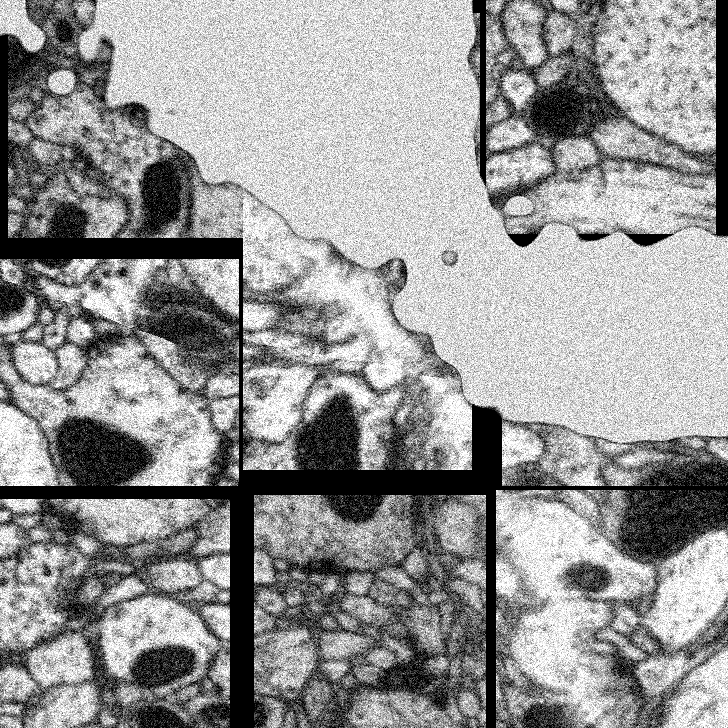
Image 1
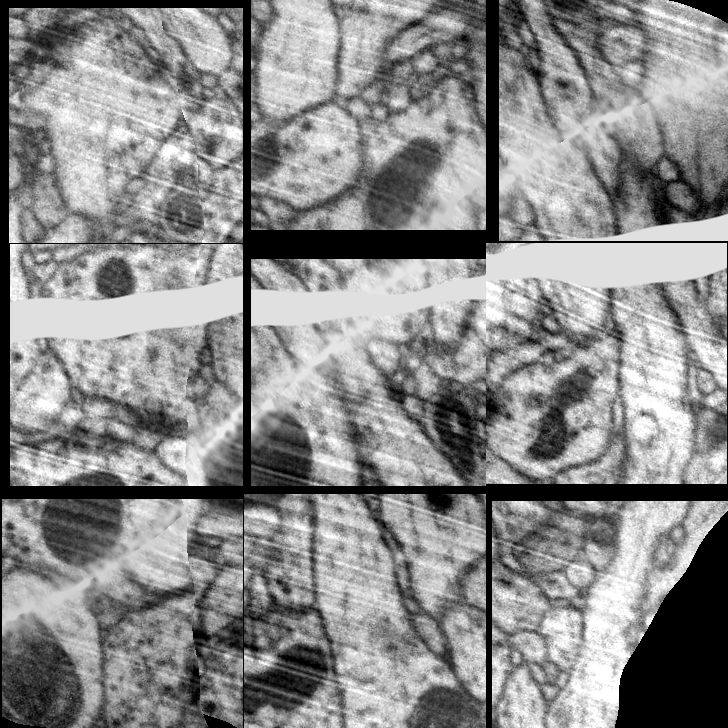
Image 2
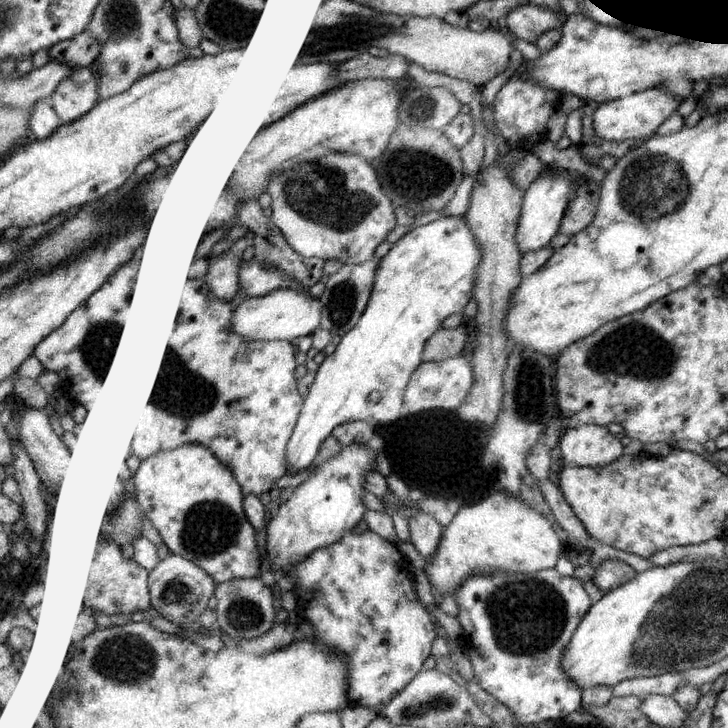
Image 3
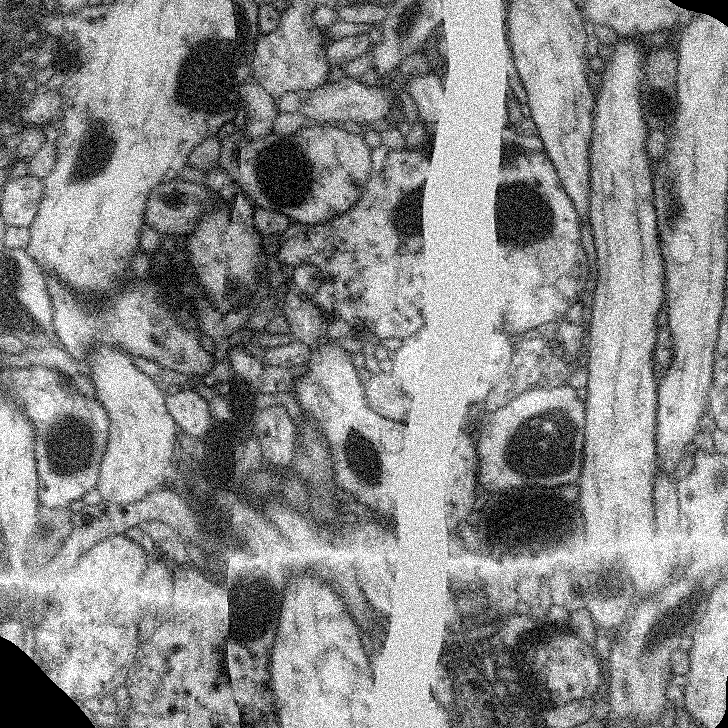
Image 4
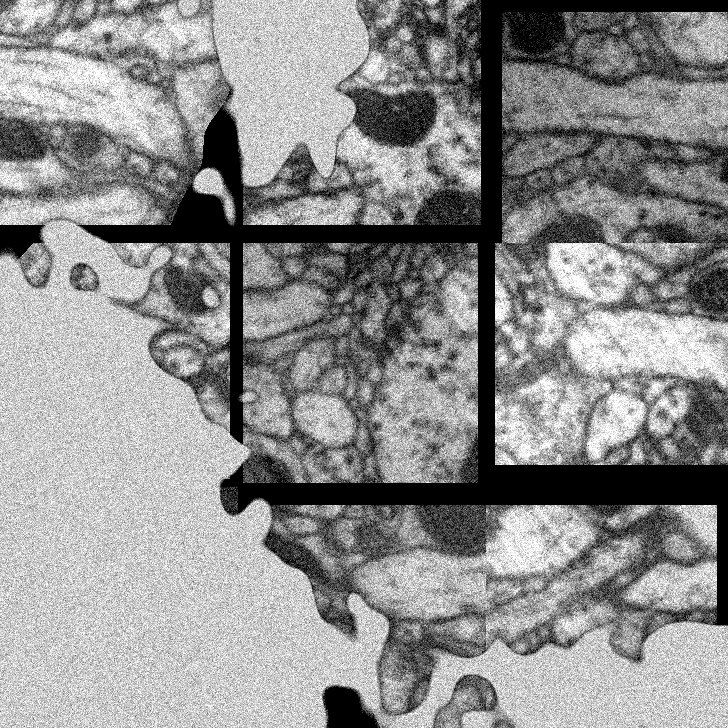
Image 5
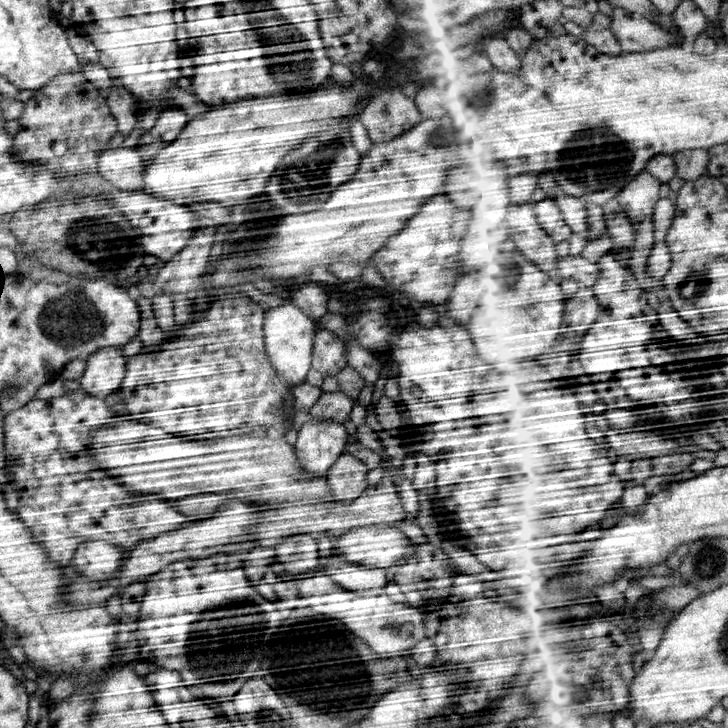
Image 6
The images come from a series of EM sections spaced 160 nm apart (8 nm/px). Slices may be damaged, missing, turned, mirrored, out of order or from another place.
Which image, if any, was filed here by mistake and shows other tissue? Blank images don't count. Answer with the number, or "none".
1

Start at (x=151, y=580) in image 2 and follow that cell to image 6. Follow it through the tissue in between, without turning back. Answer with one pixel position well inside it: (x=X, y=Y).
(x=591, y=118)

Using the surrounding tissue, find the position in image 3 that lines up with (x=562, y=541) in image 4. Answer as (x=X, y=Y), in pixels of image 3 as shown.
(x=404, y=148)

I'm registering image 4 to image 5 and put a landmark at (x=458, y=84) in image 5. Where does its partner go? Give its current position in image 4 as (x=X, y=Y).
(x=64, y=85)

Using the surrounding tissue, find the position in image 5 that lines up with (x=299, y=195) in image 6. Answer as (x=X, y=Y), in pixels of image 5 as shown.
(x=708, y=303)

